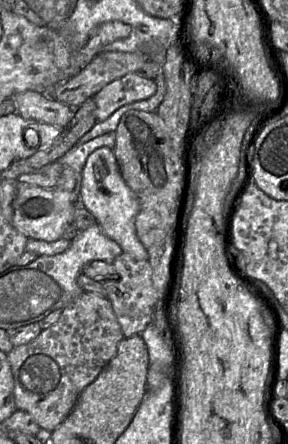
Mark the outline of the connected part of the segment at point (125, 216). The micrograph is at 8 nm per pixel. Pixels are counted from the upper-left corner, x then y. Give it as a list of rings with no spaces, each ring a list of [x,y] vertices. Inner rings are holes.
[[[101,147],[88,156],[82,170],[80,201],[95,217],[104,234],[115,241],[124,253],[137,260],[149,260],[148,251],[136,234],[135,218],[139,211],[138,199],[123,180],[111,149]]]

